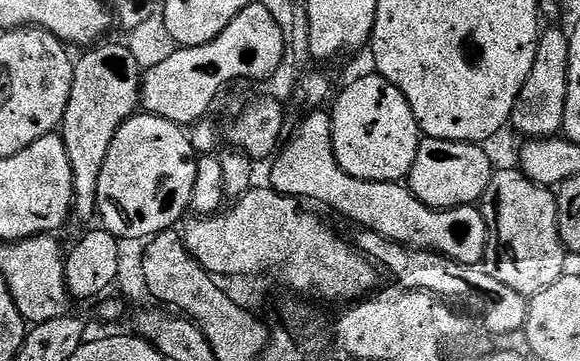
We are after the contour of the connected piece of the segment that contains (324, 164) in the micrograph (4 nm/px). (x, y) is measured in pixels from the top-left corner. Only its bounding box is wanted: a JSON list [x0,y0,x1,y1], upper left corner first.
[268,108,486,266]

